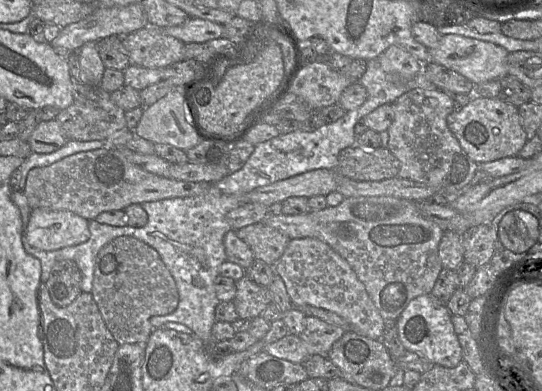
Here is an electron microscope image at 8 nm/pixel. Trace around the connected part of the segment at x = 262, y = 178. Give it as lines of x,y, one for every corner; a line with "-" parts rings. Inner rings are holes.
378,57
366,60
365,72
356,83
362,85
367,91
367,99
361,106
347,111
335,122
324,124
314,131
295,130
257,144
240,170
214,183
205,194
142,203
143,209
148,214
148,222
144,227
136,228
129,225
116,227
89,220
88,227
91,235
86,242
54,251
43,251
33,247
23,233
22,245
25,251
39,259
41,263
41,282
46,283
56,262
72,260
82,273
82,292
89,293
93,286
95,262
99,251
117,237
135,237
158,252
173,276
179,294
179,303
174,312
150,318
153,329
164,328
167,322
176,322
190,328
192,334
200,338
205,345
215,341
212,337
212,327
216,322
215,308
220,301
216,296
214,281
219,275
220,265
227,260
224,236
231,230
226,215
242,205
242,196
256,188
311,170
323,168
335,170
339,152
356,144
354,126
361,118
380,105
393,103
409,90
438,89
424,76
423,68
413,78
403,79
398,74
386,73

